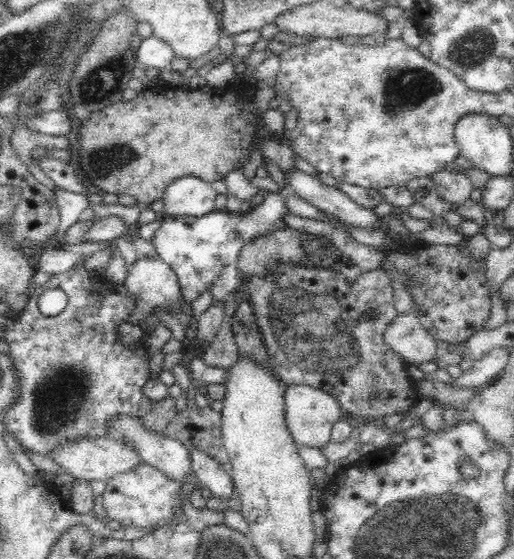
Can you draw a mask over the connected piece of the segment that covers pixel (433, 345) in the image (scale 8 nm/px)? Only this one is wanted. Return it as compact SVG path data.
M399 313L386 327L385 343L406 363L423 370L425 362L435 362L438 341L430 336L422 326L418 316L413 313Z

